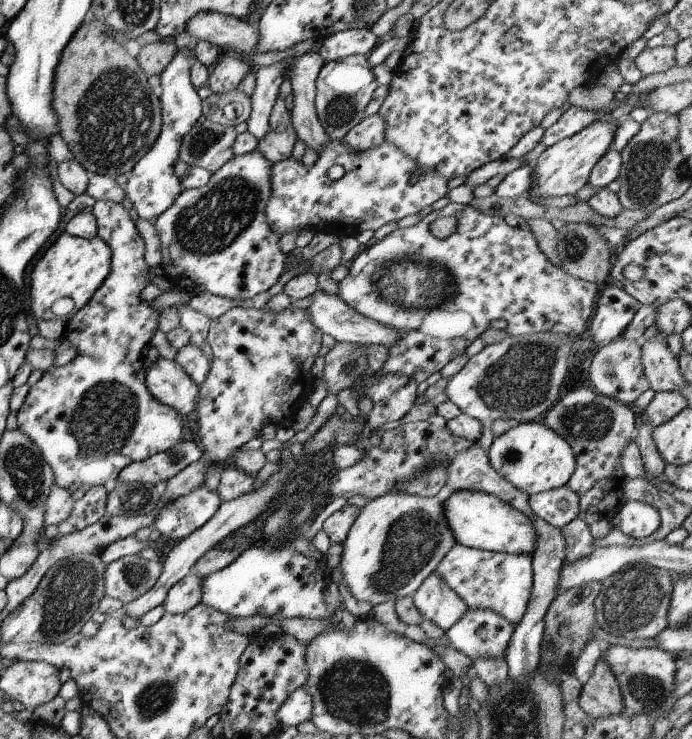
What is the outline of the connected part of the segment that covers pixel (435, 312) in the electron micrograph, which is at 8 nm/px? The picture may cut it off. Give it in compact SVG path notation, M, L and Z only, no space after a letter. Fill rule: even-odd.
M448 203L444 209L431 211L413 226L397 228L386 235L381 241L371 241L366 246L359 249L357 254L355 254L352 260L347 264L347 267L349 272L345 274L343 280L337 283L336 296L355 313L358 313L364 318L373 320L383 327L388 327L400 335L398 341L394 345L386 347L388 348L388 355L385 358L384 364L376 372L375 370L369 369L368 372L365 372L365 375L362 375L359 378L359 380L351 384L353 389L361 391L369 384L367 380L372 378L375 374L379 376L402 375L413 378L416 372L425 372L427 376L429 376L429 374L433 375L433 372L437 373L437 370L441 370L449 360L461 356L463 350L470 346L471 342L478 338L482 331L488 328L488 324L491 320L504 320L507 326L505 326L502 333L506 333L511 337L521 337L536 333L552 333L553 335L568 337L569 339L584 337L588 334L587 327L589 318L591 318L597 292L599 292L599 286L594 283L586 282L582 279L573 279L561 268L553 267L543 257L543 254L540 254L535 238L529 230L523 230L523 228L517 228L517 226L512 228L505 224L501 216L485 215L478 212L476 209L473 209L470 205L461 205L458 203ZM440 216L452 216L455 218L455 232L453 232L451 236L447 236L447 238L436 238L428 231L429 224Z

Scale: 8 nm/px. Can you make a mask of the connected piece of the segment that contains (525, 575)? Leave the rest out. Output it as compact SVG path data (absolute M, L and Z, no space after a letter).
M456 543L434 569L434 574L469 609L490 609L506 622L519 623L525 613L532 588L531 555L493 553Z

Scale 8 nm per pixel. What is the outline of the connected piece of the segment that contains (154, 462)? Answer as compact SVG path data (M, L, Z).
M195 438L181 440L169 451L164 451L143 461L125 466L116 477L116 482L141 485L167 482L176 476L184 467L200 460L202 450Z

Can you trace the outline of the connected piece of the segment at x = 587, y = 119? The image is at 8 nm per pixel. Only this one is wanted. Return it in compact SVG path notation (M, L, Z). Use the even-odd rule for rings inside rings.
M570 106L570 108L567 108L567 110L561 114L561 117L555 124L549 126L549 128L543 132L540 143L547 149L565 138L574 136L589 124L592 124L597 119L597 116L604 117L602 113L595 114L595 112Z

